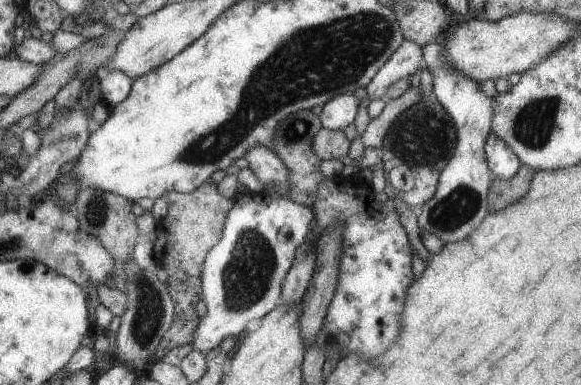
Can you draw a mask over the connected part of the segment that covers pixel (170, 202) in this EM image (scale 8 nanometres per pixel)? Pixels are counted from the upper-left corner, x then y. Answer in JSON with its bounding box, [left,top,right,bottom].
[152,179,234,359]

